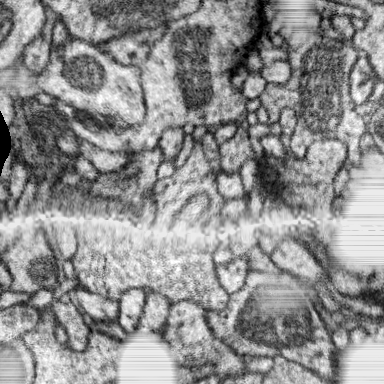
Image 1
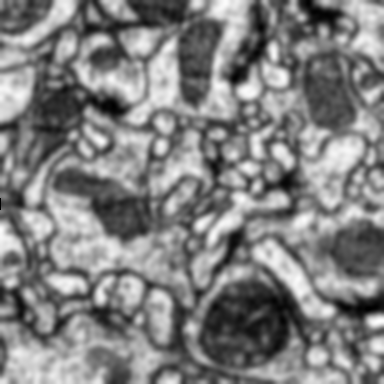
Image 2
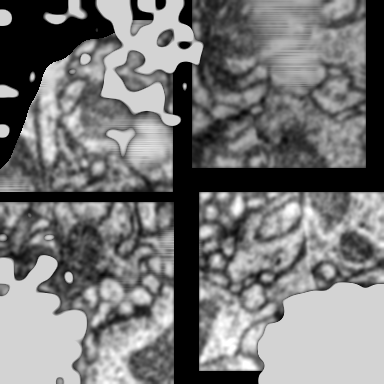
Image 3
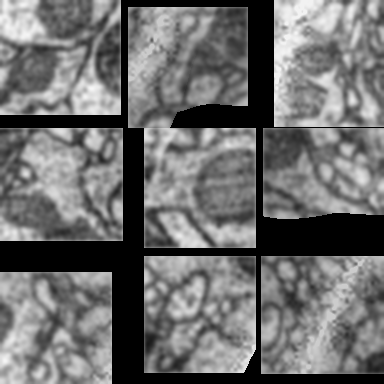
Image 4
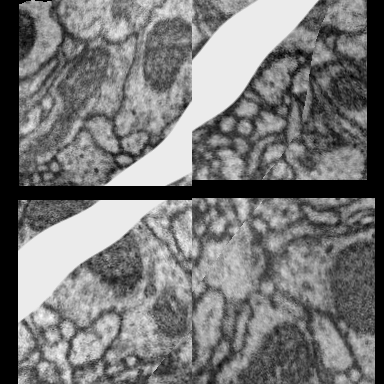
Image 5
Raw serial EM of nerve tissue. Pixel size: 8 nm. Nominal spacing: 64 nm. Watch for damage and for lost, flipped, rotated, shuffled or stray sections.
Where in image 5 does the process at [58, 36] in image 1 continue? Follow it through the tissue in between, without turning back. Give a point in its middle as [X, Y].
[71, 49]

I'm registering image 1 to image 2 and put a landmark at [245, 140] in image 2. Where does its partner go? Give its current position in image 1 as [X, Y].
[245, 137]

